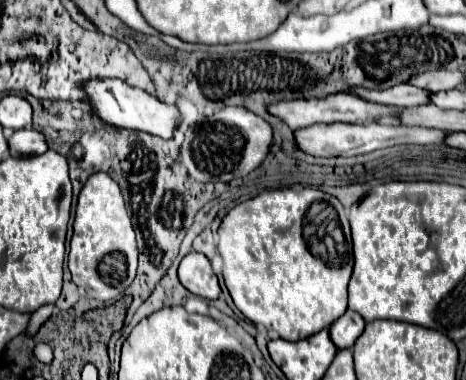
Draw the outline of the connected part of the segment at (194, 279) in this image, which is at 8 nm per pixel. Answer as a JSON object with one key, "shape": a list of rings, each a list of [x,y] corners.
{"shape":[[[196,251],[188,253],[178,267],[178,277],[180,277],[180,283],[198,297],[214,301],[222,293],[218,285],[218,277],[212,271],[210,261],[202,253],[196,253]]]}

